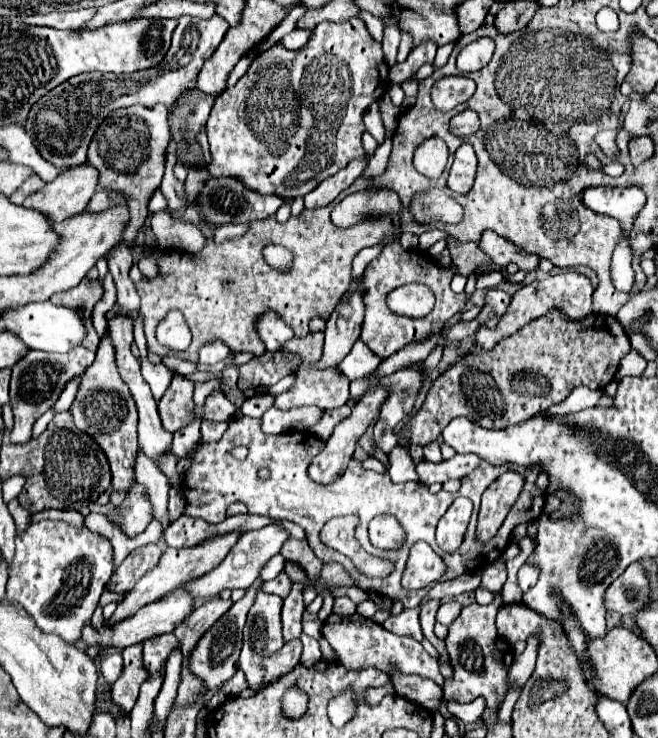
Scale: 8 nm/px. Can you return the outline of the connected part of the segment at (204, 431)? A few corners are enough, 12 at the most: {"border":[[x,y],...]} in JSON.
{"border":[[201,423],[203,441],[219,441],[227,425]]}

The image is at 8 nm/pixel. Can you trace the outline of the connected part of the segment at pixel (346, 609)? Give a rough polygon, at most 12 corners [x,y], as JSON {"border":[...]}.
{"border":[[349,597],[335,599],[333,613],[351,615],[355,603]]}

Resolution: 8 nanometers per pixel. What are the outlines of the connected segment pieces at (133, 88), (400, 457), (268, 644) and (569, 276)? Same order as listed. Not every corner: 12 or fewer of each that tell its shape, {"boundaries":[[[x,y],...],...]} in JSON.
{"boundaries":[[[181,17],[159,67],[81,73],[31,107],[43,159],[83,165],[97,125],[195,89],[229,23]],[[399,445],[389,453],[393,483],[419,481],[415,463]],[[259,589],[239,667],[261,689],[261,661],[283,647],[281,597]],[[563,271],[521,287],[497,329],[475,345],[495,347],[551,311],[567,321],[591,311],[591,279]]]}

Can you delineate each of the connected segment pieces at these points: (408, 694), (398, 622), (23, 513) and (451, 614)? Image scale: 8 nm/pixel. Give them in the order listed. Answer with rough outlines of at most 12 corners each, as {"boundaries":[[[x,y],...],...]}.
{"boundaries":[[[387,671],[399,695],[429,711],[441,703],[441,687],[421,675]],[[422,601],[405,609],[399,617],[389,617],[383,627],[395,635],[423,641],[419,622]],[[17,499],[9,503],[17,531],[29,525],[29,511],[23,509]],[[453,599],[443,601],[437,621],[449,625],[459,617],[461,607]]]}

